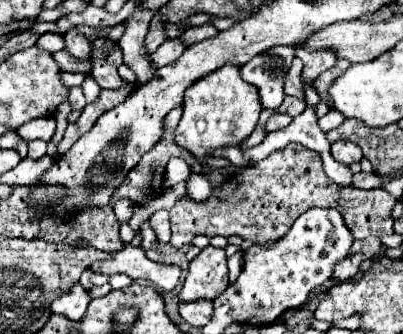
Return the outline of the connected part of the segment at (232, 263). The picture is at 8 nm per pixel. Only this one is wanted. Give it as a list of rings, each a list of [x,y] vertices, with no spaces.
[[[243,252],[233,254],[229,260],[229,286],[237,280],[237,276],[241,274],[241,264],[243,264]]]

